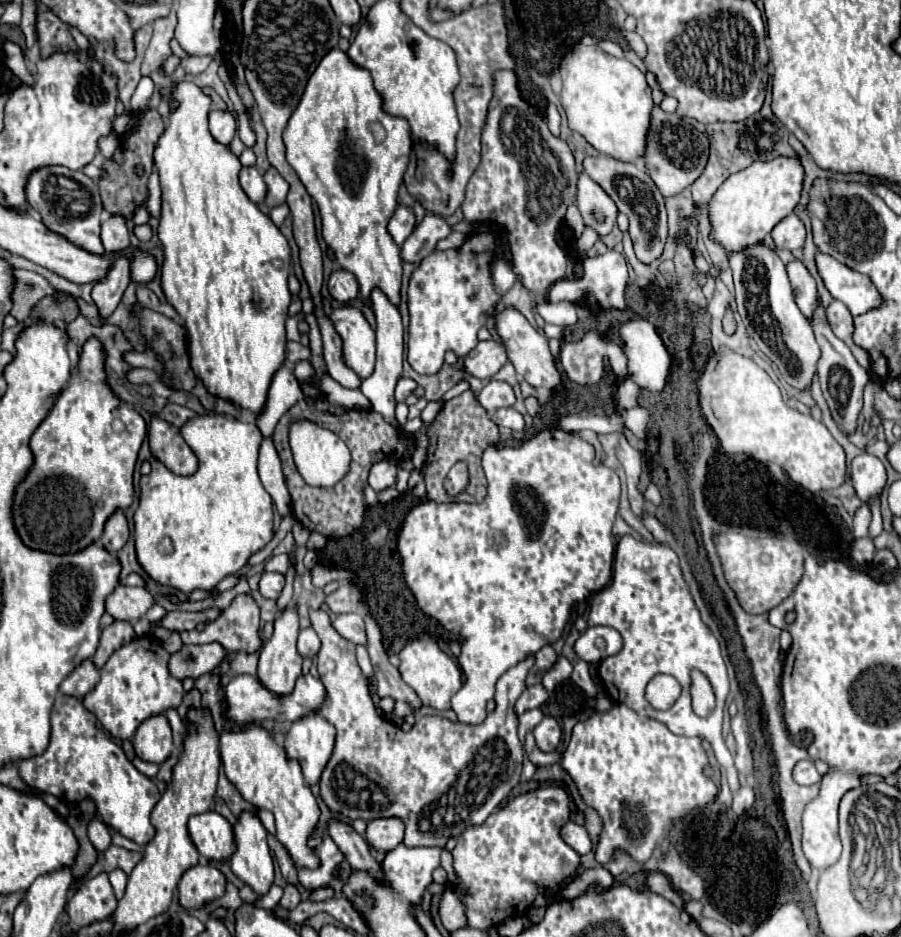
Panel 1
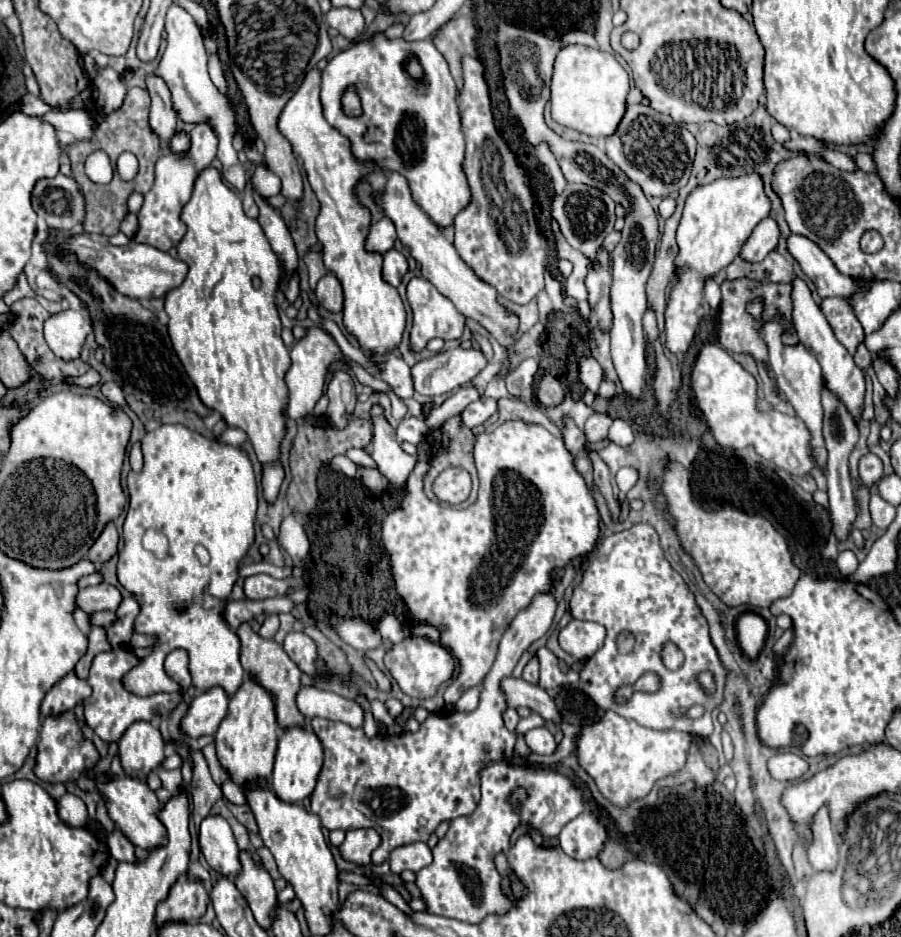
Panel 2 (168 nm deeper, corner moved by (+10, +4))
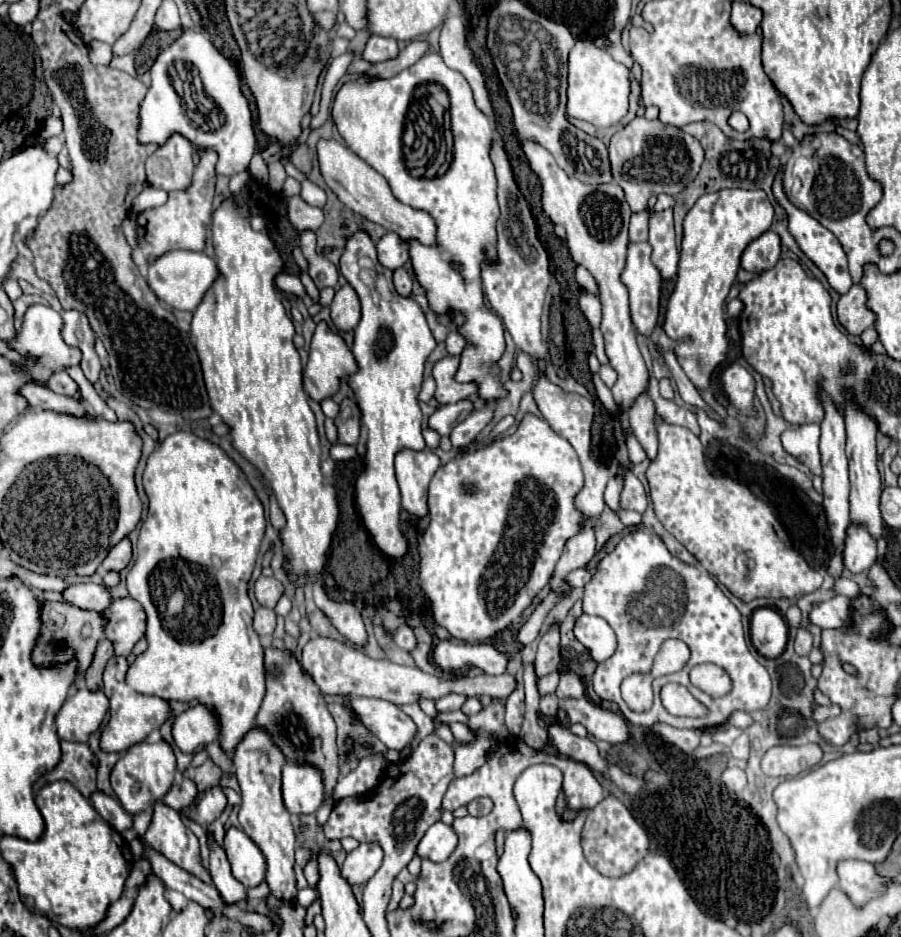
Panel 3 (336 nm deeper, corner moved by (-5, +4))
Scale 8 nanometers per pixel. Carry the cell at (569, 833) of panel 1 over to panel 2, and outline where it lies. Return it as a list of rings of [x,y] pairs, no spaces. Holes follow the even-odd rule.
[[[584,811],[576,819],[572,819],[568,825],[562,827],[558,839],[560,839],[560,849],[574,859],[590,859],[598,857],[608,833],[606,827],[590,813]]]

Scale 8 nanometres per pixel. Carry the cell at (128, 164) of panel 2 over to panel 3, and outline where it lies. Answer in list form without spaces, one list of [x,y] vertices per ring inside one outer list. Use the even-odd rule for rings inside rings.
[[[173,135],[145,163],[147,183],[165,191],[187,189],[191,185],[193,169],[193,145],[181,135]]]

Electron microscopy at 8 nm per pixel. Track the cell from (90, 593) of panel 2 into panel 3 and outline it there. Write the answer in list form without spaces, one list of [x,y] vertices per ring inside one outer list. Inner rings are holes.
[[[75,583],[61,591],[63,601],[79,607],[79,609],[91,609],[91,611],[103,611],[111,603],[111,595],[103,585],[95,583]]]

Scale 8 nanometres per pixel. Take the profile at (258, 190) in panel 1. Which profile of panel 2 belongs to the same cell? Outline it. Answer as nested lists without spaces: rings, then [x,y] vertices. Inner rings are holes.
[[[172,3],[166,15],[166,51],[158,63],[158,67],[154,69],[156,75],[160,75],[166,85],[170,87],[172,93],[172,101],[174,101],[174,109],[178,111],[178,115],[186,121],[186,123],[200,123],[200,121],[208,121],[212,125],[212,129],[216,131],[220,145],[218,145],[218,159],[222,161],[222,175],[224,179],[242,193],[244,185],[246,185],[246,167],[238,161],[236,151],[232,147],[232,137],[236,131],[234,125],[234,113],[230,111],[226,97],[218,93],[218,89],[212,85],[210,77],[208,77],[208,55],[204,51],[202,45],[202,33],[200,27],[196,25],[194,17],[182,9],[178,3]]]

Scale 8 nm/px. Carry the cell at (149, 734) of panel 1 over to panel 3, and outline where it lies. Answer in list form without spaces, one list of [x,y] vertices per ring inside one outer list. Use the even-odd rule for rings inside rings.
[[[143,741],[139,745],[133,745],[129,751],[125,751],[123,757],[117,761],[117,765],[111,771],[111,787],[121,807],[129,815],[137,815],[145,809],[151,809],[155,801],[161,801],[165,797],[165,793],[171,789],[175,771],[177,771],[175,755],[165,741],[157,741],[157,743]]]

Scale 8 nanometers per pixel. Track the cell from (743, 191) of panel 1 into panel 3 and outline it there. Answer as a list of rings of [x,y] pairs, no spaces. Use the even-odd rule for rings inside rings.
[[[723,189],[697,199],[683,219],[683,243],[675,289],[669,297],[663,329],[677,345],[673,349],[685,375],[697,389],[709,389],[713,371],[729,351],[727,325],[723,317],[725,299],[739,271],[745,247],[763,235],[773,221],[773,207],[761,189]]]

